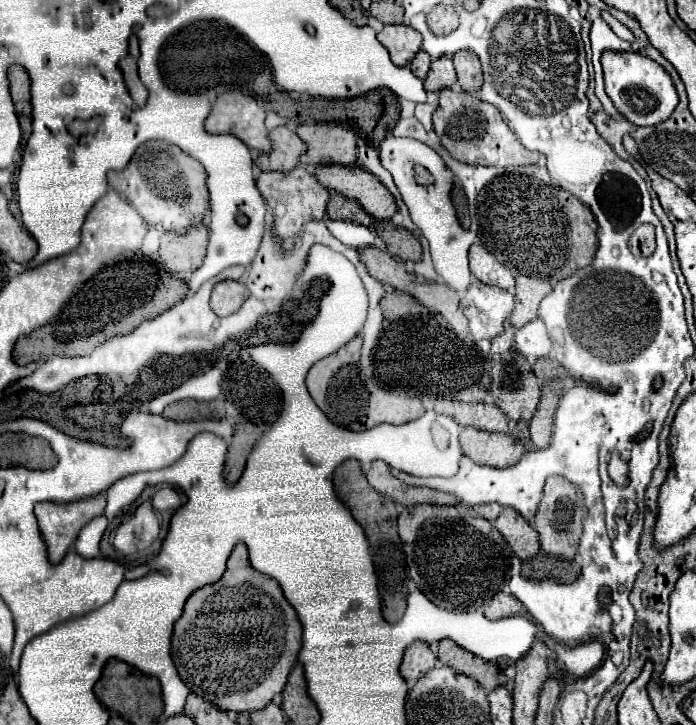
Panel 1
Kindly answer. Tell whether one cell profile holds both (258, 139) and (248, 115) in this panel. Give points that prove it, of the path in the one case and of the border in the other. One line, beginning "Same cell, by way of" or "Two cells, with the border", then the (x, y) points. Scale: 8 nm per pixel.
Same cell, by way of (259, 126)

